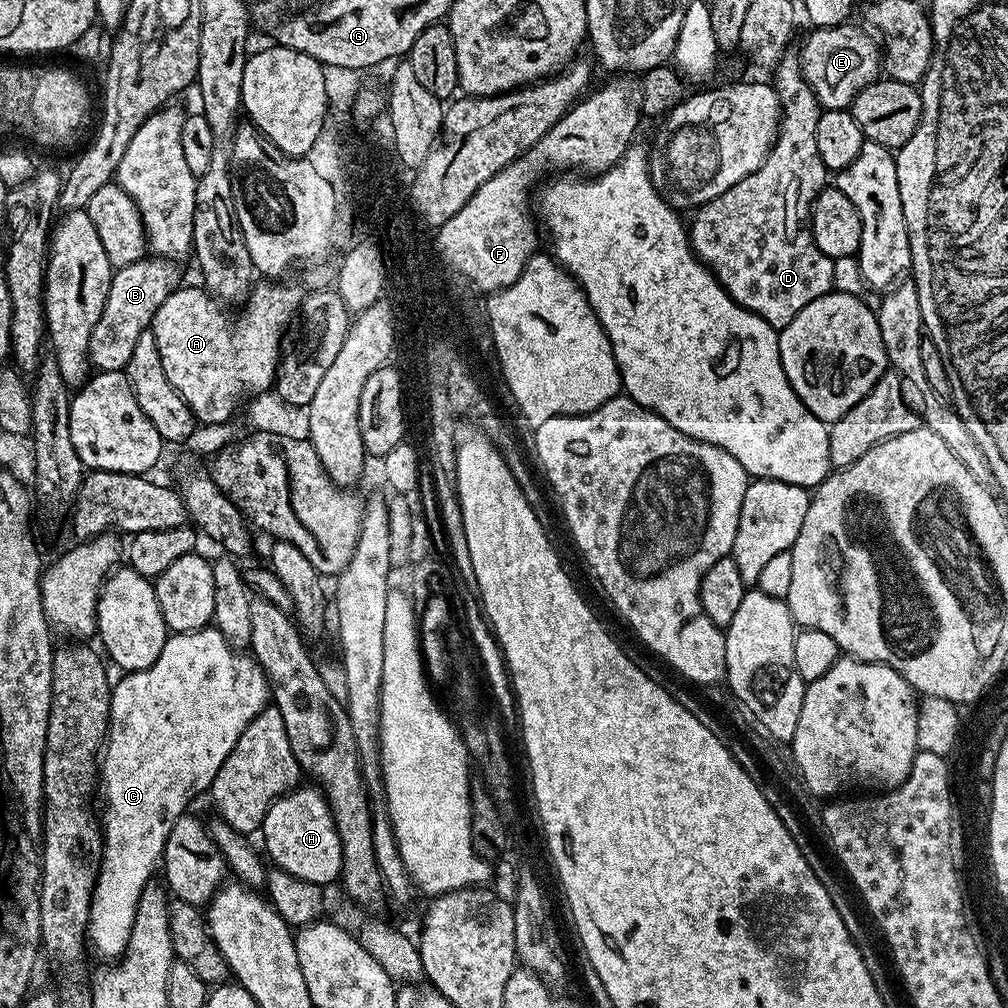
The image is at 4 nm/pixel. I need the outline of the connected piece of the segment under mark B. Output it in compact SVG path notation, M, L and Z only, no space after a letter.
M145 258L134 262L130 266L122 266L112 273L110 294L106 294L106 306L102 306L102 318L98 318L98 326L90 336L88 359L93 369L101 372L124 372L130 362L130 354L134 354L134 346L143 332L149 331L154 314L158 314L158 306L170 298L170 294L181 287L180 272L171 260L159 258Z

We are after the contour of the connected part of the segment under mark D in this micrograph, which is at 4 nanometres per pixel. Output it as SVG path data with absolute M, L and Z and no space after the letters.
M788 50L784 53L774 69L774 75L774 87L782 111L772 149L768 151L762 166L754 170L754 174L742 178L742 182L734 182L734 186L730 186L726 194L718 194L718 198L695 209L693 216L696 217L692 224L690 220L688 228L688 243L692 245L696 259L711 270L734 302L758 314L758 318L779 330L794 322L794 314L798 314L802 306L810 306L810 302L833 291L832 279L836 276L837 265L832 257L822 254L822 250L818 250L818 246L812 241L810 223L816 197L830 180L830 173L824 167L822 158L818 158L818 118L822 109L816 101L816 95L812 93L812 87L804 81L800 58L795 51Z

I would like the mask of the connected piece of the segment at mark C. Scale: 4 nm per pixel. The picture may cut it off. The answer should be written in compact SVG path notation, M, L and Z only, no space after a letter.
M209 626L207 628L200 628L197 632L177 632L175 634L169 635L167 642L162 646L162 654L158 654L156 661L150 665L146 670L141 672L130 672L121 675L121 680L118 679L112 685L112 701L110 702L110 718L108 719L108 739L102 749L102 796L104 792L104 812L102 808L102 831L104 834L104 856L100 860L100 873L96 876L96 888L92 891L92 909L90 910L90 918L88 919L88 940L101 952L104 956L112 956L111 958L119 958L124 954L124 948L128 944L128 939L130 938L130 930L134 926L134 918L136 917L136 911L138 910L138 902L142 898L145 888L149 887L152 875L157 875L158 865L164 859L164 847L166 846L166 838L170 838L170 830L174 826L174 822L178 817L185 815L189 811L188 803L195 798L199 792L207 793L211 789L214 778L218 774L218 770L222 766L222 762L226 762L226 758L234 750L234 746L238 742L238 738L242 738L242 730L246 730L246 726L250 726L250 722L254 722L254 718L257 714L270 704L270 689L268 687L268 676L262 670L262 666L256 660L256 657L249 654L244 650L237 650L228 643L228 640L215 626Z

